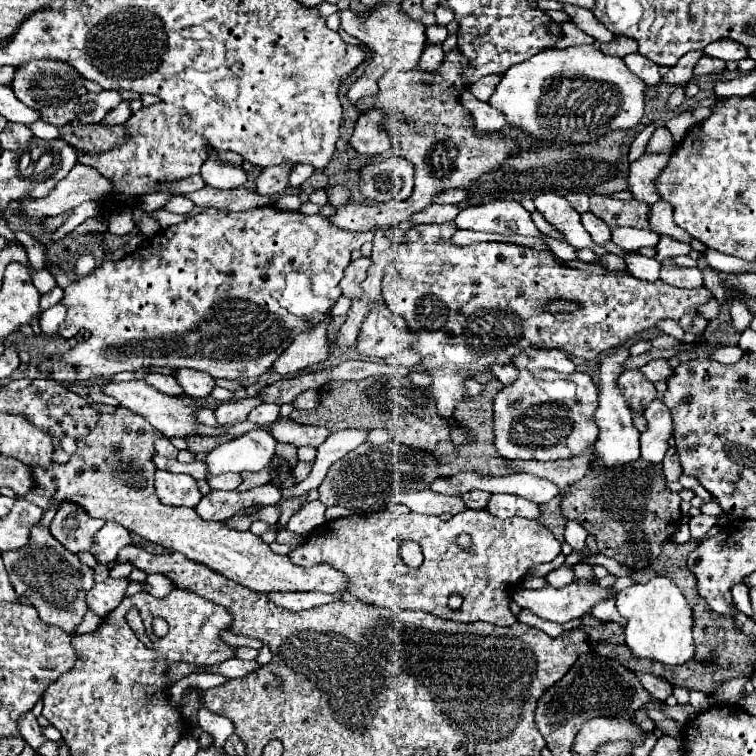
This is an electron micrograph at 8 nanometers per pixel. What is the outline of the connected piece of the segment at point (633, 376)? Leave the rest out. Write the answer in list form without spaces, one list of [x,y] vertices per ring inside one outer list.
[[[637,370],[623,372],[617,380],[617,388],[621,390],[633,414],[643,414],[645,406],[649,406],[649,402],[655,398],[655,386],[651,382],[645,382]]]

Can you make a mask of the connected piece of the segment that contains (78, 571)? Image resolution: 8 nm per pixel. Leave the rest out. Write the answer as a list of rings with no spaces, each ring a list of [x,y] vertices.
[[[41,522],[37,526],[33,526],[33,534],[29,538],[29,544],[23,546],[23,548],[17,548],[17,550],[9,550],[3,554],[3,560],[5,560],[5,566],[9,566],[9,578],[11,578],[11,584],[15,588],[15,592],[23,598],[27,598],[39,612],[39,618],[45,622],[45,624],[53,624],[53,626],[59,626],[63,632],[67,634],[75,634],[75,628],[81,624],[83,616],[87,614],[87,602],[85,602],[85,596],[87,592],[93,588],[95,580],[93,580],[93,568],[83,564],[75,554],[71,554],[69,550],[65,550],[61,546],[61,542],[57,542],[49,528],[41,526]]]

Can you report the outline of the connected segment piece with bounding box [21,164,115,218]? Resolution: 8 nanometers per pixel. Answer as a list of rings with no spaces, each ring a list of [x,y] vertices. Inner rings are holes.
[[[75,164],[67,178],[63,178],[51,194],[45,198],[25,198],[21,204],[23,216],[27,218],[43,218],[43,216],[59,216],[85,200],[105,200],[109,194],[115,194],[115,188],[109,178],[101,176],[95,168],[85,164]]]

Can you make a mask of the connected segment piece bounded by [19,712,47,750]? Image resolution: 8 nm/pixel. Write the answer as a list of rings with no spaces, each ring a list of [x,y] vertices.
[[[31,712],[25,714],[25,718],[21,718],[19,730],[21,730],[23,740],[25,740],[33,750],[41,748],[41,746],[47,742],[47,738],[45,738],[45,734],[43,734],[43,728],[39,726],[39,722],[35,720],[35,716],[33,716]]]

